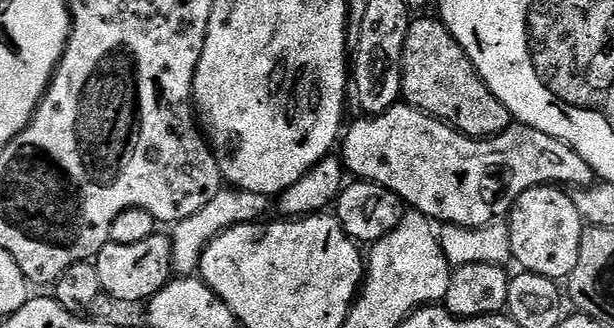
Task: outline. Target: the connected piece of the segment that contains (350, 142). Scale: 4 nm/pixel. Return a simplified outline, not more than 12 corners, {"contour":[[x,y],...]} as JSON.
{"contour":[[404,101],[339,158],[441,225],[504,220],[527,189],[592,187],[561,139],[473,139]]}

